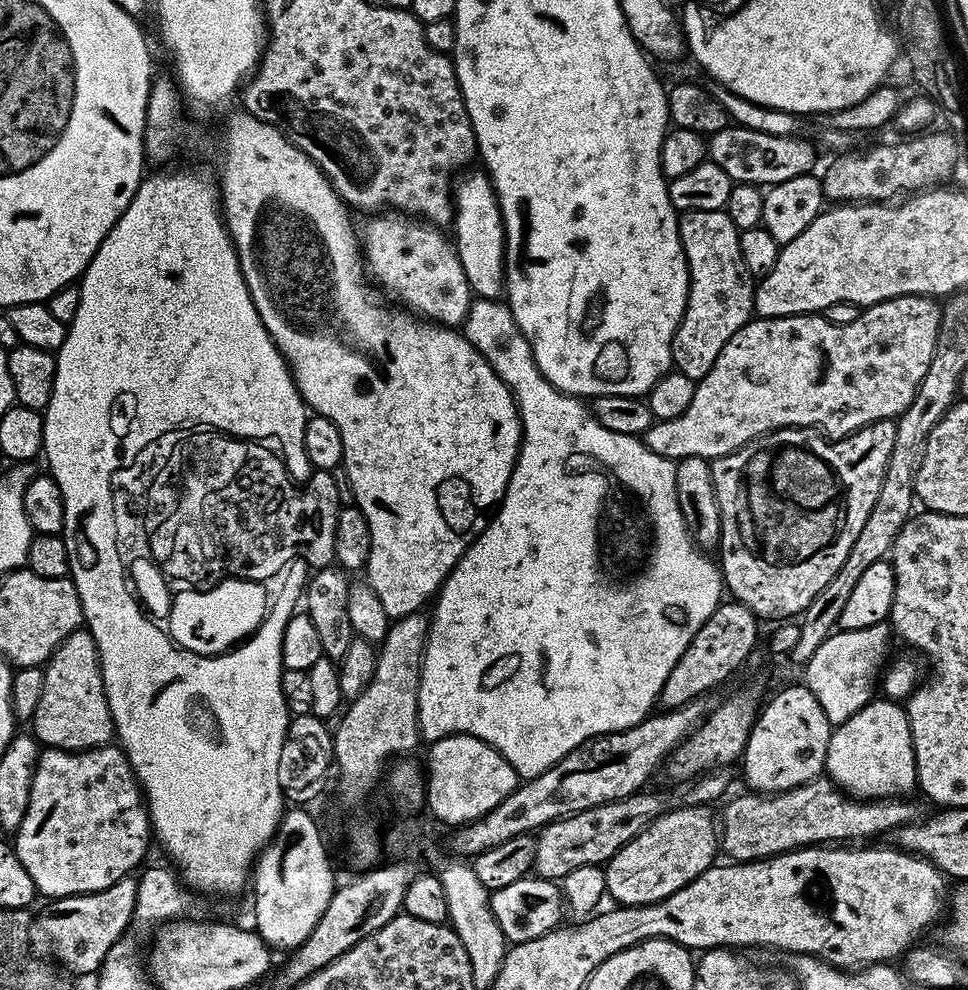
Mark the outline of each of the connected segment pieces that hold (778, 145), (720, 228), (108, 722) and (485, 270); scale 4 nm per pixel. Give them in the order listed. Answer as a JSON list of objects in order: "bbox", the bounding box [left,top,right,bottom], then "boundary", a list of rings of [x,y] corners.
[{"bbox":[706,126,816,186],"boundary":[[[729,126],[711,133],[706,140],[706,156],[721,167],[731,180],[736,176],[748,176],[748,184],[771,186],[789,181],[790,178],[811,173],[816,158],[813,146],[800,136],[762,134],[761,131]]]},{"bbox":[672,210,754,380],"boundary":[[[721,210],[685,211],[679,217],[680,241],[684,247],[684,256],[688,260],[688,301],[684,307],[684,316],[680,319],[678,330],[672,339],[672,362],[675,371],[686,374],[686,378],[701,380],[710,366],[714,366],[714,358],[722,354],[722,346],[738,334],[744,325],[754,316],[754,278],[750,270],[746,270],[746,262],[742,262],[740,249],[740,232],[730,222],[727,212]]]},{"bbox":[30,630,114,752],"boundary":[[[87,630],[70,634],[43,665],[43,670],[42,698],[38,698],[38,710],[34,710],[30,721],[36,740],[48,748],[62,748],[66,752],[111,745],[114,729],[96,639]]]},{"bbox":[454,171,506,300],"boundary":[[[465,171],[454,184],[454,247],[462,262],[466,282],[471,286],[473,293],[481,300],[494,300],[506,288],[504,223],[500,204],[496,200],[496,192],[487,172],[472,171]]]}]

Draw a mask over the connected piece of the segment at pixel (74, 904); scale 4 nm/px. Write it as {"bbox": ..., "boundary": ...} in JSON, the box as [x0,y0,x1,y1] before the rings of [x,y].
{"bbox":[31,875,136,973],"boundary":[[[135,875],[124,876],[108,888],[86,892],[82,896],[61,896],[53,908],[31,921],[31,943],[45,944],[62,963],[76,972],[99,973],[106,954],[114,942],[125,935],[128,924],[133,923],[132,911],[136,909]]]}

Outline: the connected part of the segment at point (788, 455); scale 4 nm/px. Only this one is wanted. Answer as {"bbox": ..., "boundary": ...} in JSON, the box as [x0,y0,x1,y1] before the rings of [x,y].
{"bbox":[711,420,896,621],"boundary":[[[878,420],[867,428],[859,428],[850,438],[840,438],[829,442],[817,429],[810,428],[777,428],[774,432],[743,444],[737,452],[721,456],[711,461],[712,477],[716,487],[716,501],[720,507],[720,543],[718,567],[722,573],[723,583],[733,597],[745,604],[761,621],[783,621],[785,618],[799,617],[814,602],[816,596],[834,578],[836,571],[846,562],[850,550],[854,546],[854,538],[862,534],[862,526],[866,526],[866,518],[870,518],[870,510],[874,510],[874,502],[878,498],[878,490],[882,490],[882,478],[886,474],[886,466],[890,462],[890,450],[894,450],[894,434],[896,420]]]}

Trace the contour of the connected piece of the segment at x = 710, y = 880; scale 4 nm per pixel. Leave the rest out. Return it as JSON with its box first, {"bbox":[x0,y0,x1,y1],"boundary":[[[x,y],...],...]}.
{"bbox":[620,846,946,970],"boundary":[[[805,846],[791,852],[782,852],[779,856],[770,856],[763,860],[751,862],[723,862],[706,869],[694,882],[682,886],[674,894],[659,900],[657,904],[639,904],[633,908],[624,906],[620,911],[620,945],[624,950],[631,950],[635,944],[643,944],[646,940],[670,940],[673,944],[680,944],[689,950],[707,950],[710,948],[723,948],[731,946],[736,950],[748,948],[751,944],[761,944],[764,948],[781,948],[784,952],[804,952],[808,956],[818,956],[827,964],[835,964],[837,968],[845,970],[855,969],[857,966],[869,964],[883,964],[903,957],[910,948],[917,943],[916,940],[936,919],[940,911],[946,908],[946,892],[944,896],[944,883],[946,877],[931,860],[915,855],[907,850],[892,848],[864,848],[868,846]]]}

